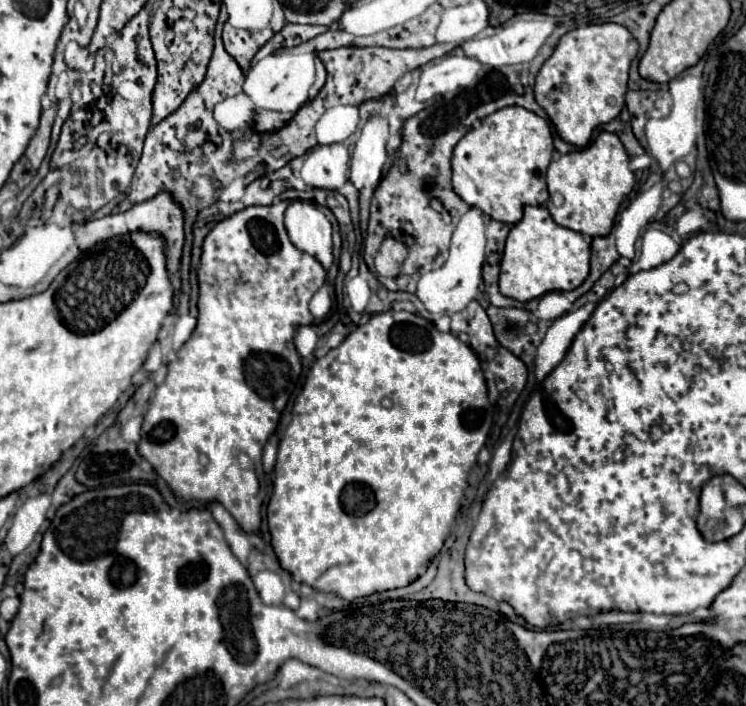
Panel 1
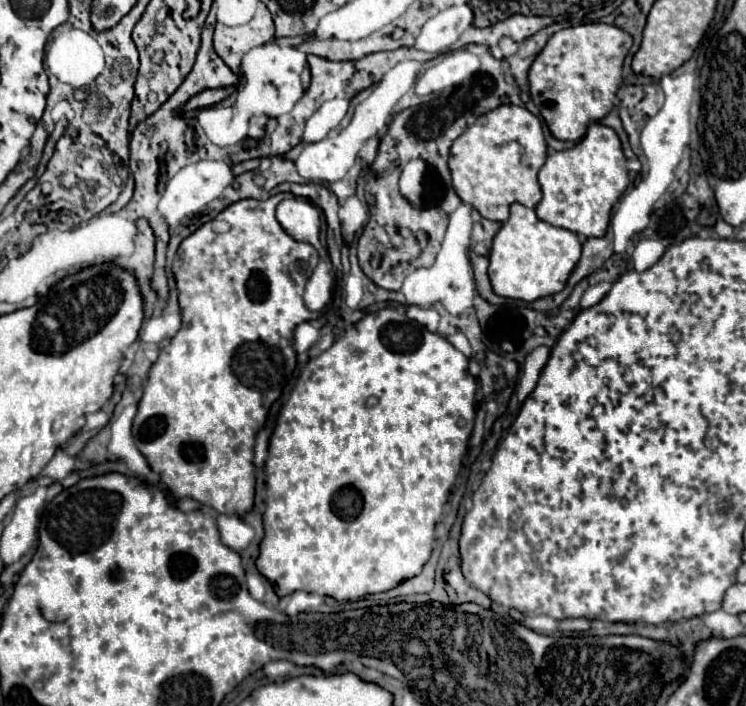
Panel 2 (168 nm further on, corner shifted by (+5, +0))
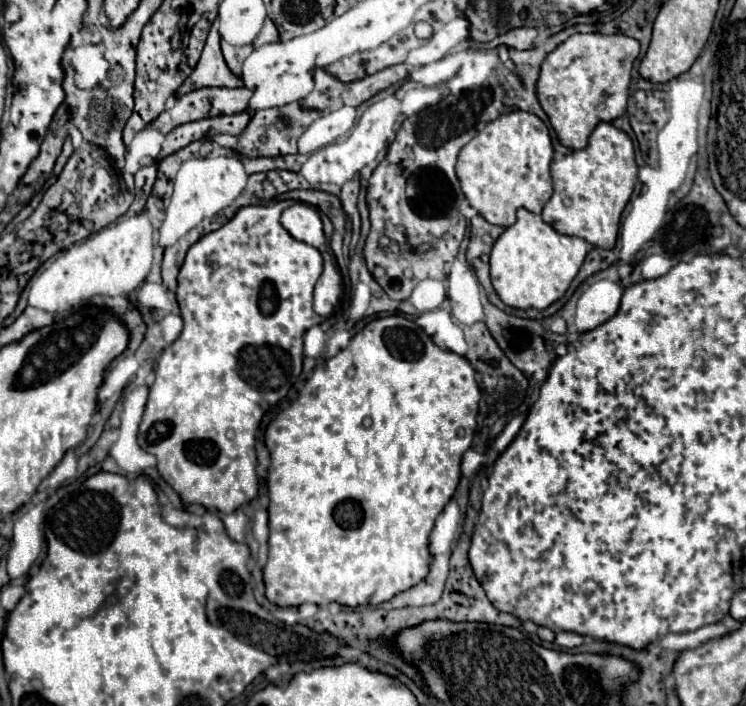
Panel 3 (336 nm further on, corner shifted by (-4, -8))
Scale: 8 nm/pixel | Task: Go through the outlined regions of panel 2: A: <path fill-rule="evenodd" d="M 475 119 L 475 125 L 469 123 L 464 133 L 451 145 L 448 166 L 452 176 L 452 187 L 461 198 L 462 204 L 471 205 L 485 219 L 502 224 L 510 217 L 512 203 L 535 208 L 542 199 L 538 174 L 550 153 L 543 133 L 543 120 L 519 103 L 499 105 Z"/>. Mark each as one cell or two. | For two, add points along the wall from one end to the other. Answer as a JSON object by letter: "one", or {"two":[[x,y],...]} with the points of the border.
{"A":"one"}

